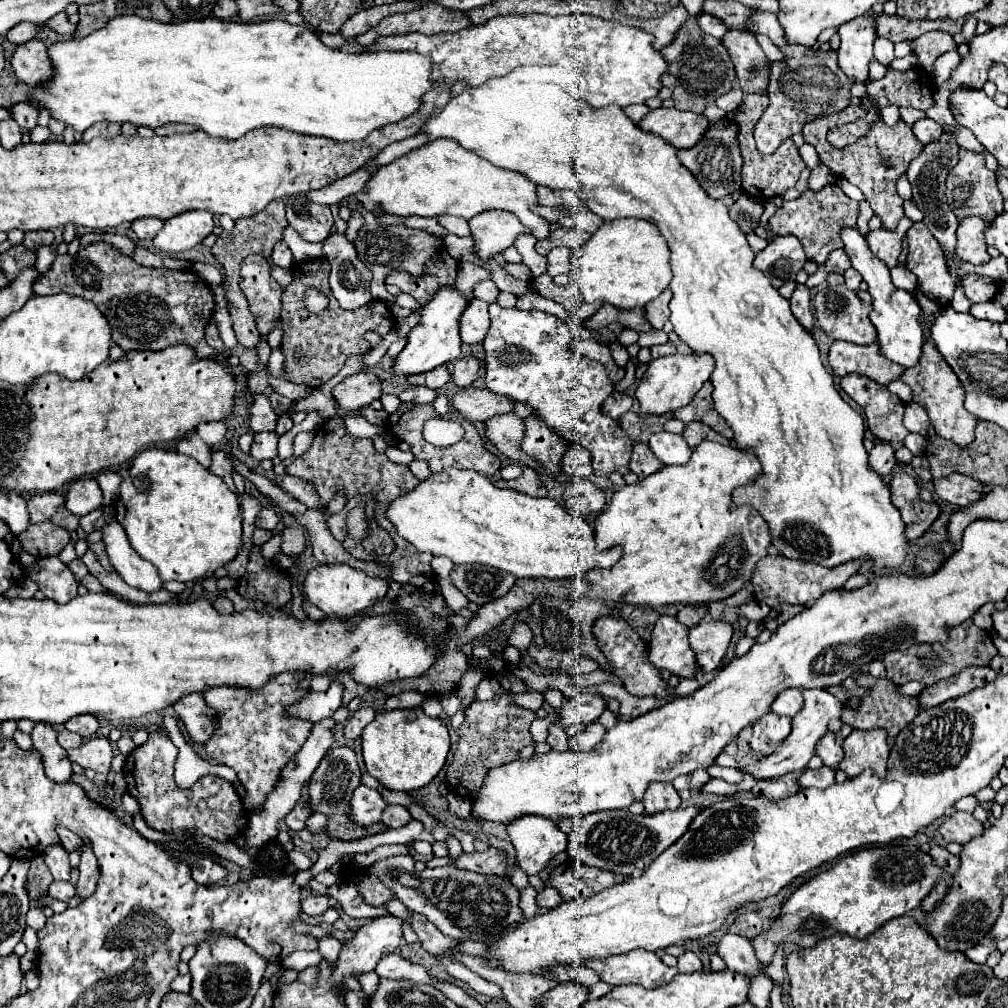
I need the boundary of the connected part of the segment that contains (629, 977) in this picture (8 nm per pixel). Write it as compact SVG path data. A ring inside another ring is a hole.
M640 949L628 951L624 955L614 955L608 959L592 959L592 963L586 965L594 969L612 987L626 983L642 985L646 989L662 987L678 973L676 967L664 965L656 953Z

